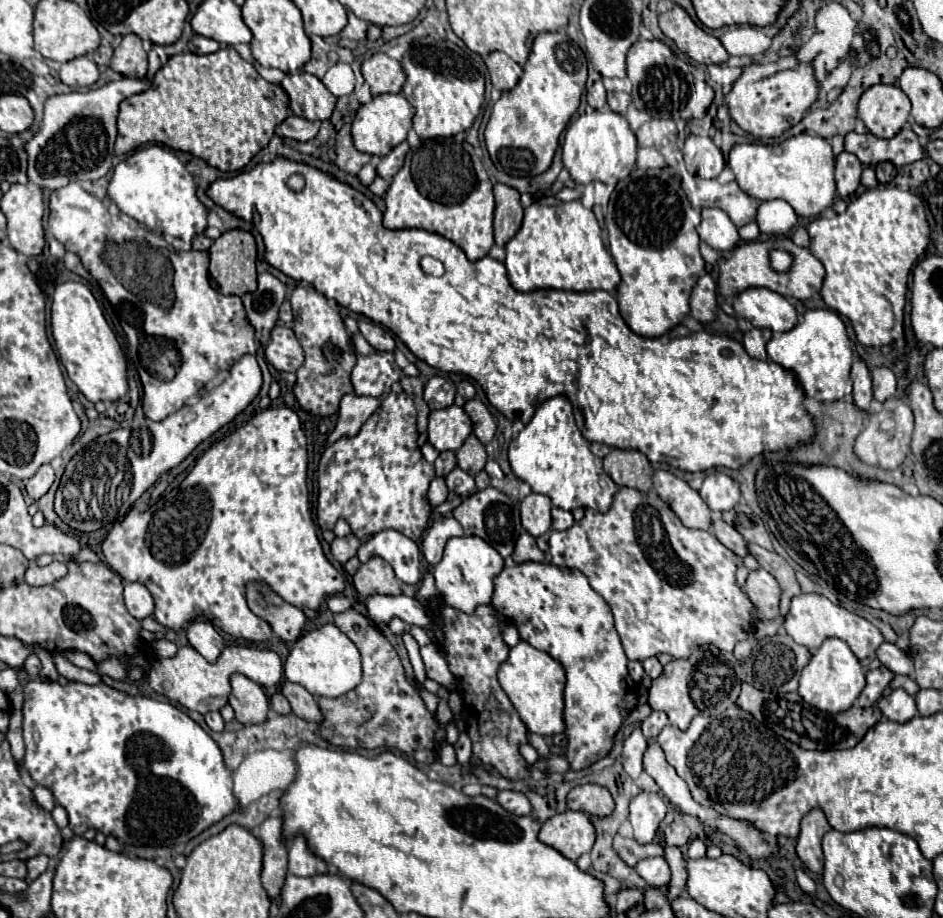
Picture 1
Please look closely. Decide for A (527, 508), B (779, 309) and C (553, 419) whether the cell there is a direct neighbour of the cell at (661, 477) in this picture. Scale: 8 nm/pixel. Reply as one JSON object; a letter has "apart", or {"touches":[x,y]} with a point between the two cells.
{"A":"apart","B":"apart","C":"apart"}

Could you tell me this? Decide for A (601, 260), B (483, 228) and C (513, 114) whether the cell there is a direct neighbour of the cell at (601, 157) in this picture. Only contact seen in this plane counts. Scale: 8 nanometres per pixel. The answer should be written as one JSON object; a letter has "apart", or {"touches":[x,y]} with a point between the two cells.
{"A":{"touches":[585,205]},"B":"apart","C":{"touches":[569,122]}}

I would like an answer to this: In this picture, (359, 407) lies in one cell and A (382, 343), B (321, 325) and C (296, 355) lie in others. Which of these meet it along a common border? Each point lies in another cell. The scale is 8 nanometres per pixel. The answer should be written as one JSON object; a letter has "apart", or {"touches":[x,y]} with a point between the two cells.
{"A":"apart","B":{"touches":[340,400]},"C":"apart"}

